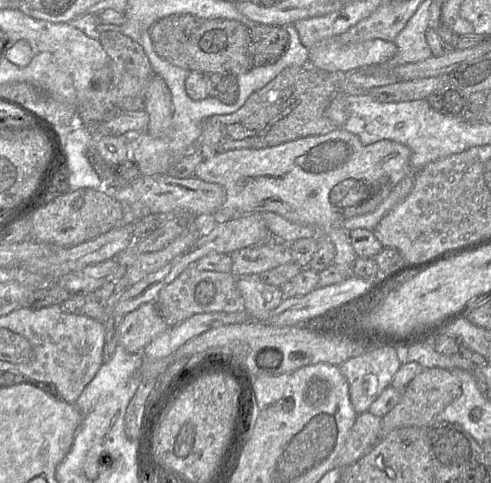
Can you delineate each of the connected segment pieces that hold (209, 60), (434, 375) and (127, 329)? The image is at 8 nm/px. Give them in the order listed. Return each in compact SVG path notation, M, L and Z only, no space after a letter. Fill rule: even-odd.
M192 14L169 15L151 26L150 35L161 58L189 71L239 76L254 67L250 55L249 28L236 20L204 19Z
M403 362L394 375L391 386L403 389L399 403L382 417L381 438L403 427L427 427L436 416L461 395L459 378L443 368L423 368L415 362Z
M145 303L124 315L119 329L119 344L130 353L141 353L168 328L154 303Z

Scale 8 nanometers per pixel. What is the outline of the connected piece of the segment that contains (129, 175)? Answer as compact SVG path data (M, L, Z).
M93 133L92 146L87 151L87 157L103 181L103 187L125 187L143 176L139 168L131 160L125 160L117 164L106 163L94 148L94 136L95 133Z

